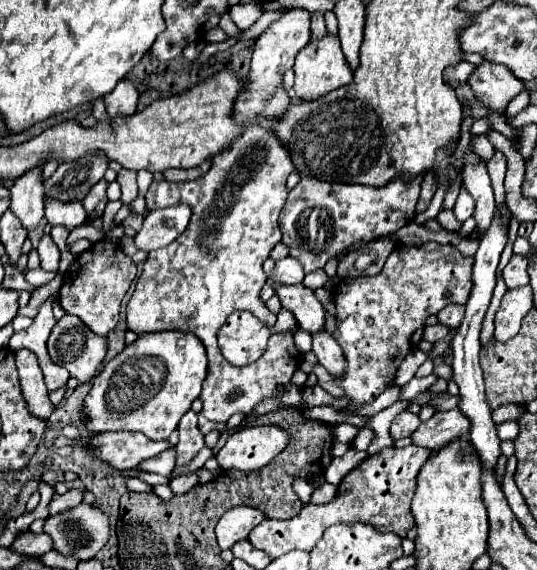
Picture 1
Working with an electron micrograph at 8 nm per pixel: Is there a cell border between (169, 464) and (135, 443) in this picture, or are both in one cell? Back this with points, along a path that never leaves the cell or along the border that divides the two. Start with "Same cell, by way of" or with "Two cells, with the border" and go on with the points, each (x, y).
Two cells, with the border (136, 469), (139, 462), (154, 458), (170, 447)

